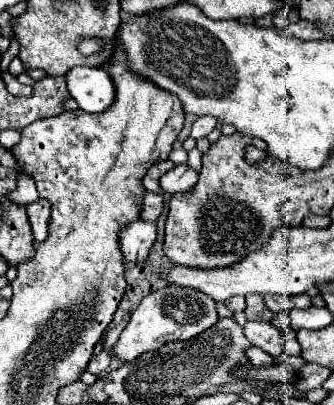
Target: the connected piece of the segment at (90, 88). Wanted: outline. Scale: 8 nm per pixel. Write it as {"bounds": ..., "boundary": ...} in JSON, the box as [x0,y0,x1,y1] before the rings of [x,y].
{"bounds":[66,67,114,113],"boundary":[[[74,67],[66,73],[72,99],[86,113],[100,113],[114,103],[114,85],[104,69]]]}

